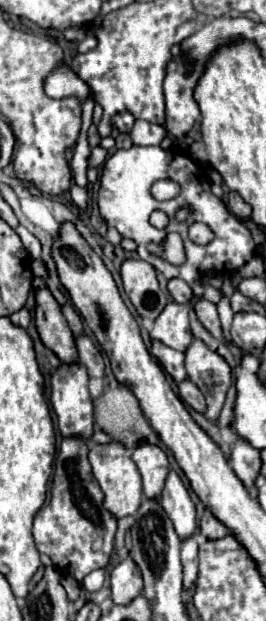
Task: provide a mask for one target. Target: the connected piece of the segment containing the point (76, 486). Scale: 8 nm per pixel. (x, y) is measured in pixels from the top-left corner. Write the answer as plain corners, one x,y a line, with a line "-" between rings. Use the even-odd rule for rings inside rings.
64,438
60,444
60,452
56,456
56,470
52,478
50,502
42,506
34,516
34,542
38,552
50,556
52,564
82,582
86,574
96,568
104,568
114,550
114,532
116,518
102,506
102,490
92,476
92,468
88,464
88,444
80,438
-
100,540
100,552
92,550
92,544

